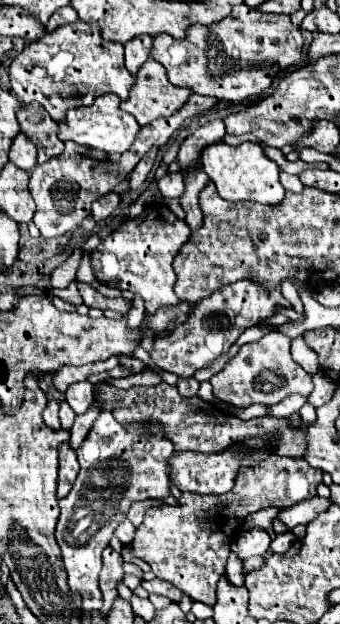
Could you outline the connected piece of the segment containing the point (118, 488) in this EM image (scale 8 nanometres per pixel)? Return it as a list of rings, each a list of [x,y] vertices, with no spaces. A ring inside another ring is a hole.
[[[101,412],[95,420],[91,432],[83,440],[77,450],[77,458],[81,464],[79,476],[67,498],[59,500],[61,516],[57,522],[57,544],[63,552],[63,562],[69,574],[69,588],[79,592],[83,598],[101,598],[99,592],[99,568],[101,568],[101,552],[109,546],[109,540],[115,528],[125,520],[127,510],[137,500],[147,498],[165,498],[169,496],[169,476],[167,476],[167,458],[173,454],[171,442],[163,440],[159,432],[143,436],[143,428],[125,428],[117,420],[113,420],[111,412]]]

